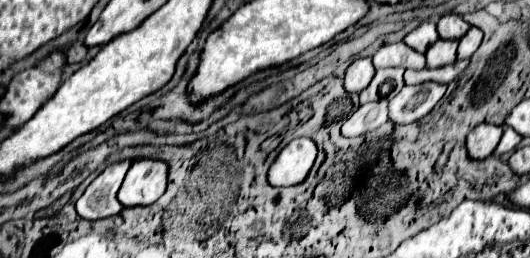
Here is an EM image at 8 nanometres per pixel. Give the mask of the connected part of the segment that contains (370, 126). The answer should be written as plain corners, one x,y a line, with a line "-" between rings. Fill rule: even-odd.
376,101
376,103
364,103
360,105
342,125
342,133
346,137
358,137
366,131
374,131
380,125
388,121
388,107
386,101

